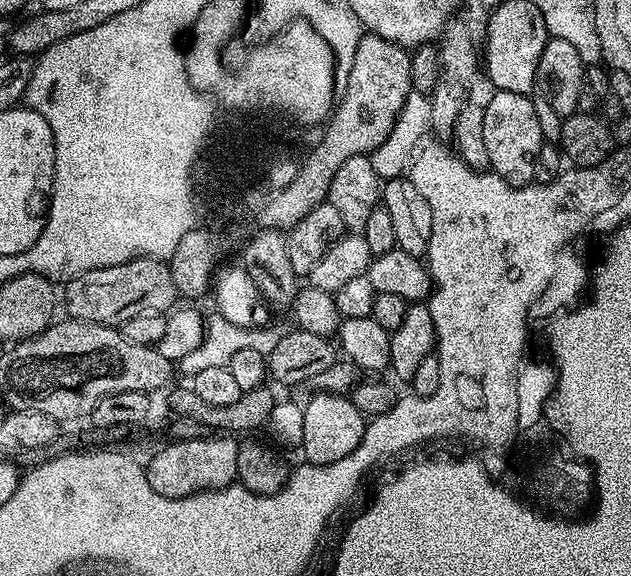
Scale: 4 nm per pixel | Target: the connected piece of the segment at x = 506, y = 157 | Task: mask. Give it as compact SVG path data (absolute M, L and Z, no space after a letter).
M493 91L492 97L483 105L483 141L489 155L491 171L501 176L507 184L523 188L537 179L536 159L540 156L540 147L545 147L541 127L533 106L533 97L528 94Z

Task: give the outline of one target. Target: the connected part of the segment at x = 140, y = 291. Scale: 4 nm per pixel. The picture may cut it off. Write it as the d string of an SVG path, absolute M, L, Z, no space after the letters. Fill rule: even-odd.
M149 256L130 262L122 262L118 266L106 266L98 270L90 270L86 274L67 281L65 288L68 289L62 292L62 304L63 307L64 304L68 307L67 315L71 319L109 326L119 326L130 322L130 318L138 318L138 314L167 313L177 303L175 300L178 300L171 267L165 261L152 260Z

